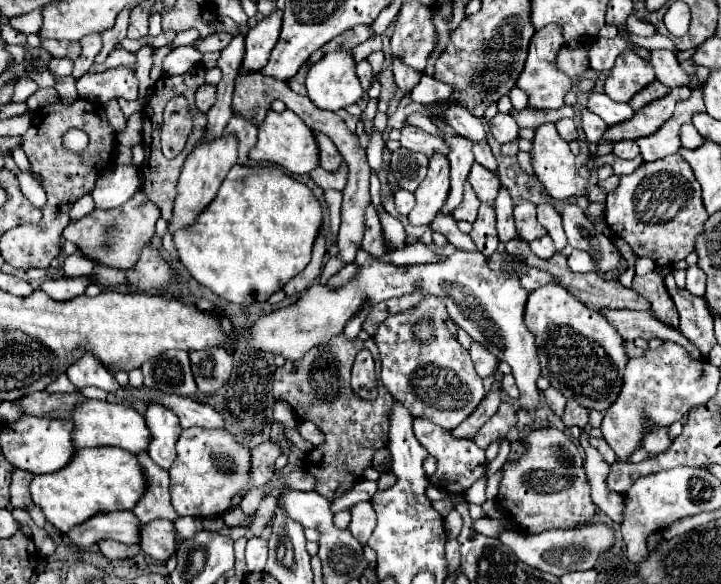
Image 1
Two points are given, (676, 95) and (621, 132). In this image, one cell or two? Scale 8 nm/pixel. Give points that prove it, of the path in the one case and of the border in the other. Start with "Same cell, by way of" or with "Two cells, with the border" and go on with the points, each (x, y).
Same cell, by way of (659, 109), (631, 133)

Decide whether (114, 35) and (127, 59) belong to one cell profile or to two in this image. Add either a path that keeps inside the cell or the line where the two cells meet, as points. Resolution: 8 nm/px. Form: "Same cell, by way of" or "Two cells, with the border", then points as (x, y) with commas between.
Two cells, with the border (94, 65), (103, 64), (103, 62), (105, 62), (105, 60), (108, 58), (108, 55), (112, 53), (113, 50), (116, 50), (119, 47)

